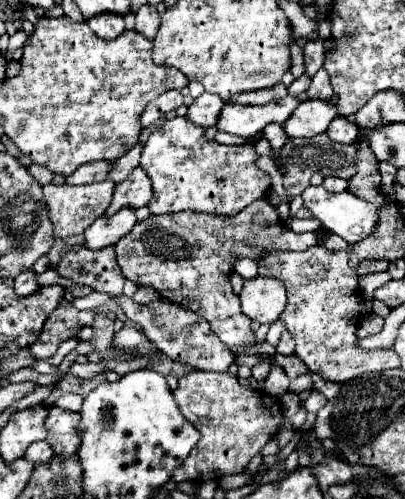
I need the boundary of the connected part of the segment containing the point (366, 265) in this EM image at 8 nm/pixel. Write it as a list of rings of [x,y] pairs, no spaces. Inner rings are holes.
[[[364,260],[358,266],[358,274],[366,276],[366,274],[374,274],[374,272],[386,272],[388,270],[388,260]]]

